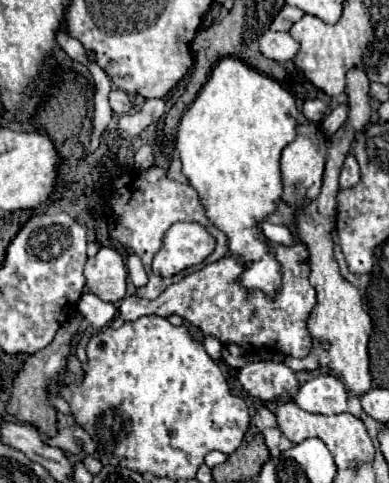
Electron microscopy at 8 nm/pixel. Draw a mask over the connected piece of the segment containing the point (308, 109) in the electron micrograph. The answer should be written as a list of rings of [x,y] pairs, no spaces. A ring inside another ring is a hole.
[[[306,100],[306,102],[304,102],[304,108],[302,108],[302,114],[304,114],[310,122],[318,124],[318,122],[326,116],[326,104],[324,104],[322,100]]]

